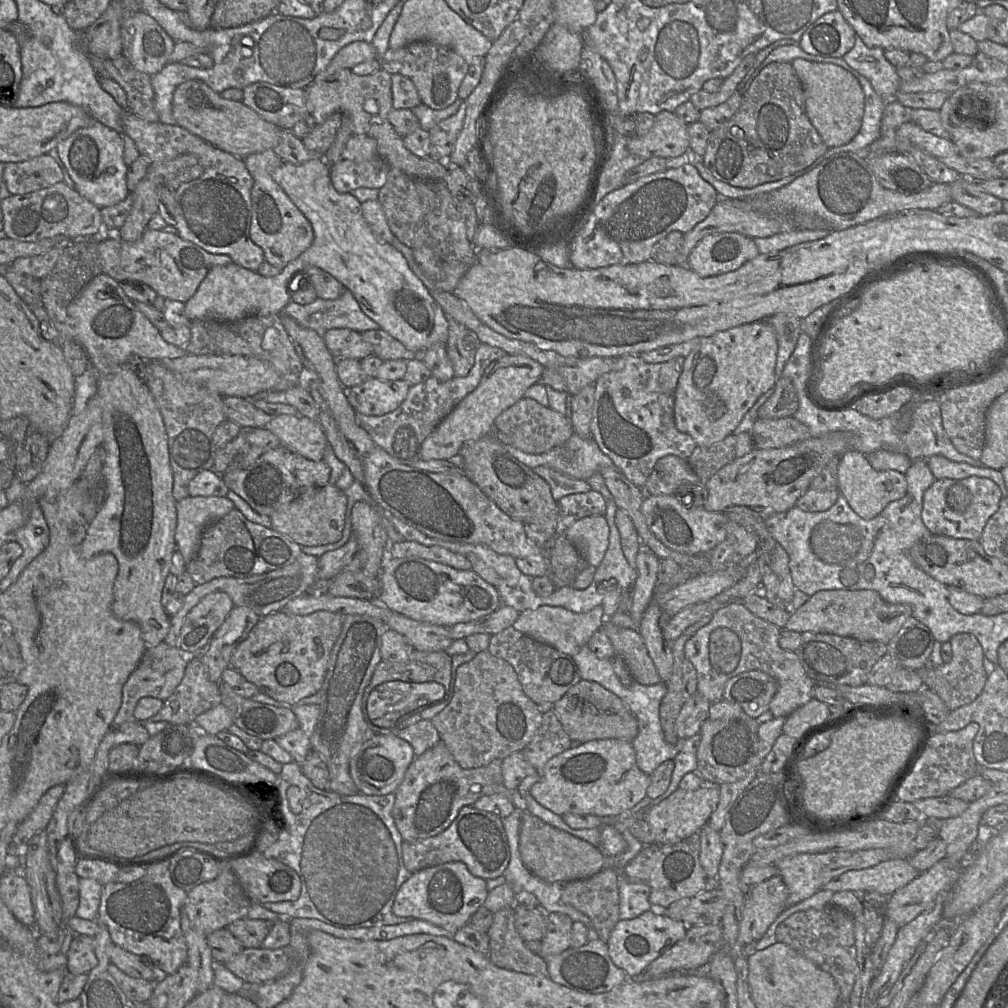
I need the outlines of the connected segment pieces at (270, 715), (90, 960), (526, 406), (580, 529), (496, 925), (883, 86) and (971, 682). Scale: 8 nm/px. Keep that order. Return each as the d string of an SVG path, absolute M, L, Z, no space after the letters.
M219 682L221 703L230 711L233 723L262 740L275 739L299 728L291 709L275 707L237 695L225 682Z
M75 935L67 953L66 972L88 974L97 964L94 937Z
M525 397L504 410L496 418L494 430L506 435L510 439L511 446L528 454L547 453L553 448L565 444L575 433L569 417Z
M589 516L564 531L588 566L601 564L609 545L610 528L605 516Z
M506 907L493 914L493 922L487 931L489 937L488 958L497 967L536 976L549 976L545 959L532 952L526 946L526 941L520 936L515 927L513 908Z
M855 34L853 48L842 58L870 81L875 92L884 100L893 99L899 91L901 79L896 68L885 58L884 49L867 47Z
M958 633L949 643L952 647L952 659L948 663L933 667L929 664L917 670L924 687L938 695L951 711L972 703L982 692L988 675L985 670L984 652L978 639L970 633Z

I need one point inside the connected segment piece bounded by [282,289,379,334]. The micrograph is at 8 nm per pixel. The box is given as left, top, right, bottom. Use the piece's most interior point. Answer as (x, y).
(321, 315)

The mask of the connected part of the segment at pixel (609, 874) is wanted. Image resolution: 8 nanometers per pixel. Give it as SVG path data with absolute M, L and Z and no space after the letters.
M605 867L589 878L561 884L562 901L586 914L596 937L607 943L611 931L620 921L617 870Z

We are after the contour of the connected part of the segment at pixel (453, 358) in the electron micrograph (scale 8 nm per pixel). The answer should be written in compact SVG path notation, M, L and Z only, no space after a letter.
M448 320L447 354L453 367L454 376L466 376L475 361L480 345L477 335L455 320Z

